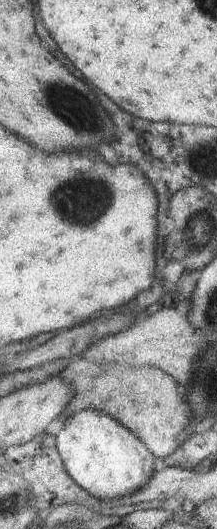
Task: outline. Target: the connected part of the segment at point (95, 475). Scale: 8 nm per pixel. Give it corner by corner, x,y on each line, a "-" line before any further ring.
85,410
71,415
62,423
55,441
67,473
87,493
103,502
133,497
145,489
157,473
154,465
156,454
140,437
105,411

